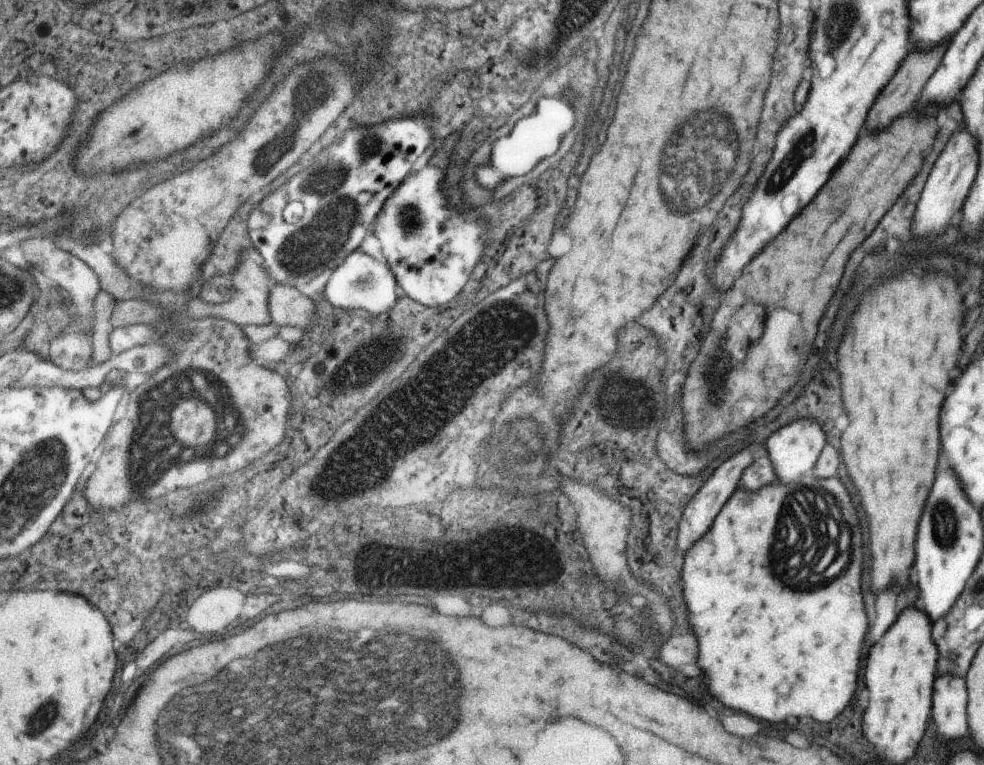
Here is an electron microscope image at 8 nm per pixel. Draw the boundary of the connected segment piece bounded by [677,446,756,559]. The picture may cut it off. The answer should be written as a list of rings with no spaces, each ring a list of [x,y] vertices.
[[[748,446],[744,450],[740,450],[738,454],[728,458],[722,462],[712,473],[711,476],[704,482],[700,490],[692,497],[692,500],[684,509],[680,524],[679,524],[679,558],[695,544],[695,542],[710,528],[711,522],[718,516],[720,510],[726,501],[732,496],[732,493],[739,488],[739,482],[747,468],[754,462],[752,459],[752,451],[756,446]]]

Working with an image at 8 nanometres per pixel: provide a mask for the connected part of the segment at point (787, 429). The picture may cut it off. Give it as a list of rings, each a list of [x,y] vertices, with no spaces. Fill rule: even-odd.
[[[810,417],[797,419],[780,427],[780,430],[776,430],[768,437],[765,446],[778,475],[778,483],[796,484],[806,474],[812,474],[814,465],[817,464],[817,458],[826,445],[826,434],[822,432],[820,424]]]

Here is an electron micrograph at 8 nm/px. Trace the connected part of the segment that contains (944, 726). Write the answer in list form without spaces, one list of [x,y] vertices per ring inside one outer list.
[[[962,676],[938,677],[938,694],[934,694],[934,722],[940,736],[948,742],[960,740],[968,732],[966,720],[966,682]]]

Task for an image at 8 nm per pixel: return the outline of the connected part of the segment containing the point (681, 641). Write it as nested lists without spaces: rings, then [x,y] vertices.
[[[692,632],[682,634],[682,636],[674,636],[670,640],[670,646],[664,644],[661,648],[660,660],[672,668],[682,668],[684,676],[698,676],[702,674],[700,666],[698,666],[698,640]]]

